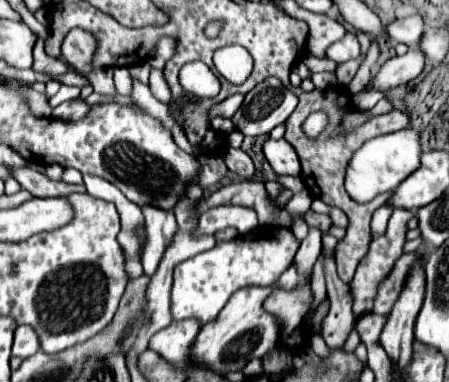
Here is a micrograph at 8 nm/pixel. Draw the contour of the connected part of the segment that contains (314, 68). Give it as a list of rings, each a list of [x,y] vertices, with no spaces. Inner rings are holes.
[[[308,54],[303,59],[303,62],[312,72],[312,74],[323,71],[335,72],[338,66],[334,61],[330,59],[319,59],[313,56],[312,54]]]

